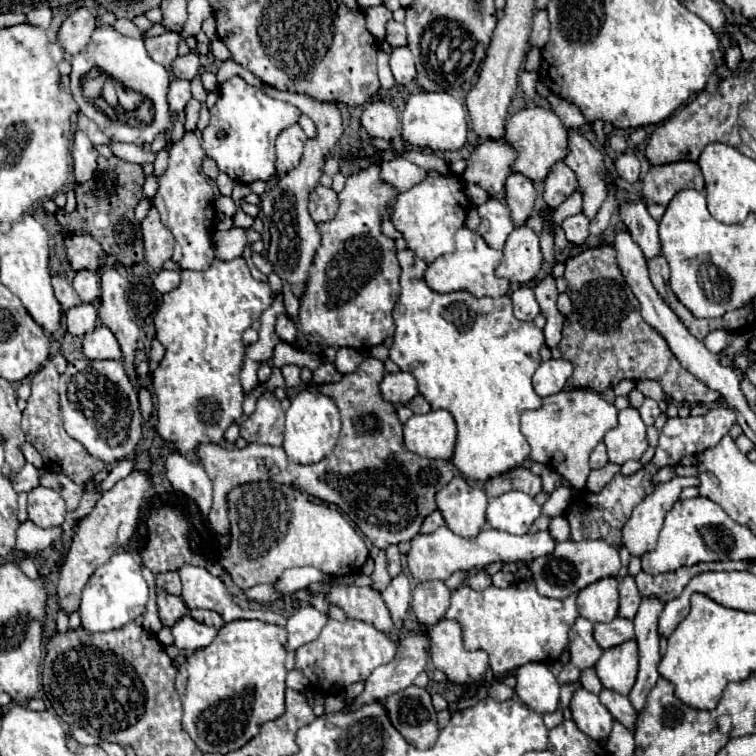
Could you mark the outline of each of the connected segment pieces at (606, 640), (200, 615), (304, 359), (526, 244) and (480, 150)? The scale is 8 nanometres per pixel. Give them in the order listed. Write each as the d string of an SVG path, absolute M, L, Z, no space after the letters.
M618 616L612 622L596 624L594 626L594 638L596 638L598 646L604 650L620 646L620 644L634 638L634 624L632 624L632 620L624 620Z
M190 610L188 616L192 616L194 620L200 620L202 624L212 626L212 628L222 628L224 626L224 620L212 610Z
M278 344L274 348L274 358L272 358L276 368L282 368L284 364L294 364L294 366L308 366L310 370L316 370L320 366L320 356L318 354L308 354L302 350L296 350L290 344Z
M518 226L506 240L504 256L496 274L510 282L532 282L542 268L542 254L538 236L528 226Z
M484 140L472 150L460 180L464 184L482 186L490 196L496 196L504 190L514 158L516 152L506 140Z

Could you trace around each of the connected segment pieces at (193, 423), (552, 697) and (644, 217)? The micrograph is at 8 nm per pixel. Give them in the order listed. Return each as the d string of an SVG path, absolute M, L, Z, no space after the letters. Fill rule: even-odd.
M214 258L208 270L184 270L180 286L164 294L154 318L156 340L166 348L152 378L158 398L156 428L190 460L198 460L194 456L198 444L222 444L226 428L242 416L244 392L238 378L244 358L242 332L272 306L272 296L270 284L254 280L244 258L228 262Z
M538 662L524 664L516 670L516 694L534 712L556 712L560 704L560 686L552 672Z
M642 200L622 202L618 208L620 222L628 228L632 240L642 248L646 258L652 258L660 252L658 240L658 222L648 214L648 208Z

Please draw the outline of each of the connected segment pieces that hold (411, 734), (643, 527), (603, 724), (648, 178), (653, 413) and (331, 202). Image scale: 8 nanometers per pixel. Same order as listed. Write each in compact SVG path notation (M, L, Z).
M408 686L404 692L396 692L396 694L388 696L388 700L384 700L382 706L384 706L392 726L404 736L404 740L408 740L408 744L424 750L424 748L430 748L436 742L436 738L438 738L436 710L432 708L428 690L418 688L418 686Z
M674 476L668 482L656 484L654 492L648 494L628 518L622 530L622 544L630 550L632 556L642 556L656 548L658 534L664 526L666 514L672 510L674 502L680 498L684 486L698 487L696 478Z
M584 688L576 690L570 700L572 718L578 728L588 734L596 742L604 742L610 736L614 718L612 714L600 704L600 698Z
M678 160L670 164L652 166L648 174L642 180L642 196L646 204L662 204L668 206L668 202L678 194L680 190L694 188L704 190L704 178L696 162L690 160Z
M646 398L646 400L642 402L642 406L638 408L638 412L640 412L644 424L654 424L654 420L656 420L658 414L660 414L660 408L658 408L658 404L656 404L652 398Z
M318 184L308 198L308 212L314 222L328 222L336 216L338 194L332 188Z

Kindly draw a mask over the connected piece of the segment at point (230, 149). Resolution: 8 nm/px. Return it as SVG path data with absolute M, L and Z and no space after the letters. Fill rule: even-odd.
M238 76L220 84L218 92L220 92L220 98L210 108L210 124L202 132L204 152L212 160L216 160L220 172L226 172L232 180L240 184L272 178L276 174L276 168L274 168L276 136L284 128L298 124L302 112L290 102L268 98L258 88L250 86ZM218 130L226 130L226 138L218 138Z

